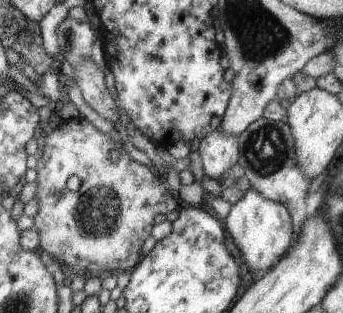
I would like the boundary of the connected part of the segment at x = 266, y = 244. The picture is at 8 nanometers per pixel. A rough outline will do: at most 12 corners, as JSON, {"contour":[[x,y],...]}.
{"contour":[[248,188],[228,233],[255,281],[294,243],[284,204]]}

